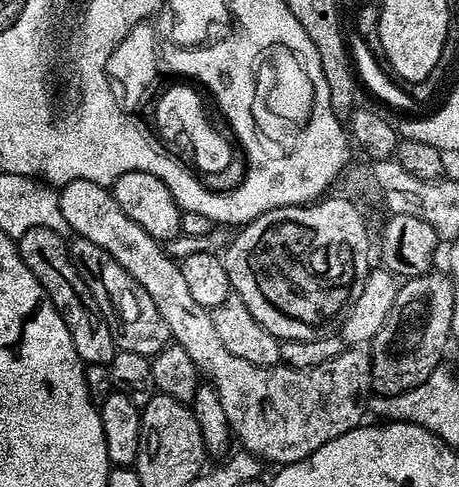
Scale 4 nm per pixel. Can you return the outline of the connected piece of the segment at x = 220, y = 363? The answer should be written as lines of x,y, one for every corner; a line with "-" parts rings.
73,180
62,186
58,194
59,206
68,230
107,251
145,291
149,291
149,299
153,299
157,311
161,311
161,319
165,319
170,340
185,347
185,352
189,354
189,359
193,359
196,369
214,385
221,399
221,407
225,407
225,419
231,425
231,432
243,444
240,446
246,452
255,454
264,462
272,461
275,467
292,465
317,451
317,447
329,443
329,439
337,439
337,435
345,435
345,431
359,428
364,420
365,398
371,389
371,359
362,348
344,348
333,359
308,370
289,369
282,363
254,365
245,359
237,359
237,355
233,355
233,351
228,351
225,343
217,339
210,312
202,309
193,299
186,286
185,275
181,273
180,264
167,253
160,242
121,211
114,194
106,186
90,183
88,180

